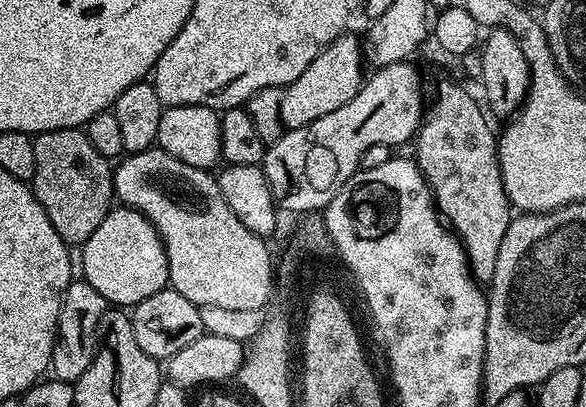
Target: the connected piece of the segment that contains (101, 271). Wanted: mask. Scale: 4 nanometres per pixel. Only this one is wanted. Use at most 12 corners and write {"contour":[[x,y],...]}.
{"contour":[[112,207],[81,247],[82,279],[108,305],[168,287],[159,231]]}

